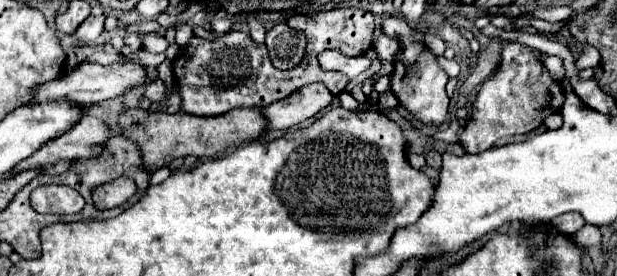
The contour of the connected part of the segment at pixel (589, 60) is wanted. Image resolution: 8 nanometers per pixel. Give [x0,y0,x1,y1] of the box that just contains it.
[575,48,601,71]

